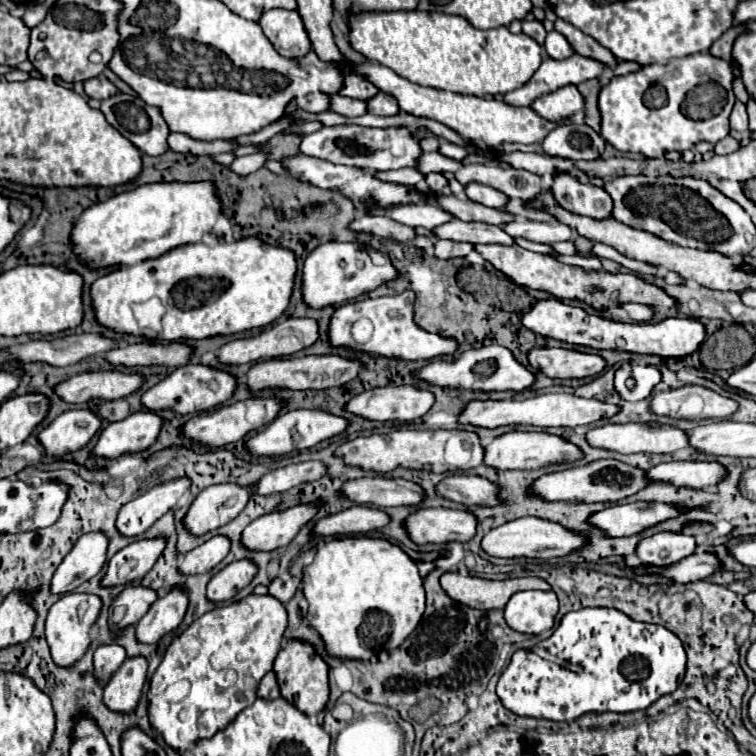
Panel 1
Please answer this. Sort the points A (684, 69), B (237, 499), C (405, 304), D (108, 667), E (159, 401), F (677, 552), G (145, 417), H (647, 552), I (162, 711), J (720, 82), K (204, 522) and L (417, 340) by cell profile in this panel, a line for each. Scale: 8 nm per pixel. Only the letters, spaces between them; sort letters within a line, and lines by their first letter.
A J
B K
C L
D
E
F H
G
I

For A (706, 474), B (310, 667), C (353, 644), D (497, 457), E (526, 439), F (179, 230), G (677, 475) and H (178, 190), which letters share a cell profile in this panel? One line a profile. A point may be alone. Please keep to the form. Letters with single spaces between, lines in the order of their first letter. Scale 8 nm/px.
A G
B
C
D E
F H

